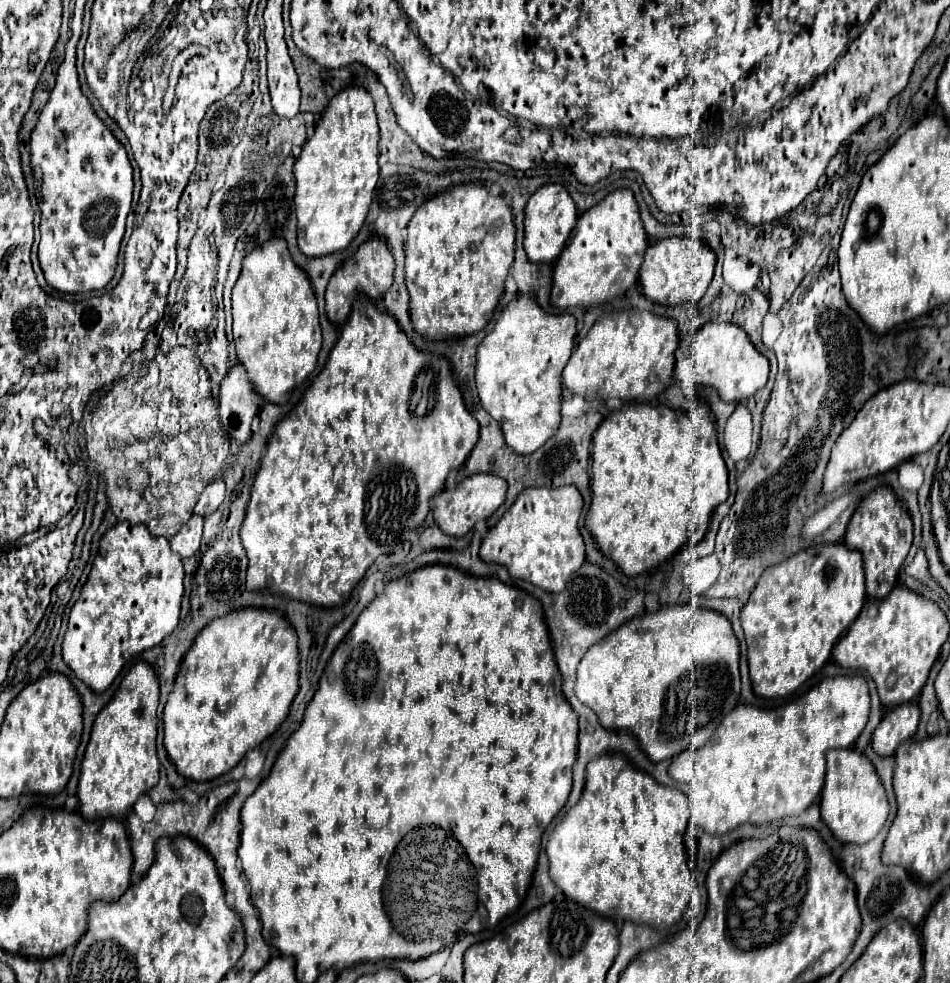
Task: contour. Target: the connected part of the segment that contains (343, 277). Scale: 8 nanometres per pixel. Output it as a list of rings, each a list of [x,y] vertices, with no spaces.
[[[369,238],[367,242],[363,242],[357,252],[353,254],[353,258],[349,260],[349,264],[343,264],[337,274],[333,274],[333,278],[329,280],[329,290],[325,294],[327,300],[327,318],[331,320],[331,324],[341,326],[345,324],[351,304],[353,304],[353,296],[361,290],[365,292],[371,300],[379,298],[381,294],[385,294],[385,290],[389,290],[389,286],[393,284],[393,270],[395,270],[395,262],[393,262],[393,254],[387,246],[385,240],[381,238]]]

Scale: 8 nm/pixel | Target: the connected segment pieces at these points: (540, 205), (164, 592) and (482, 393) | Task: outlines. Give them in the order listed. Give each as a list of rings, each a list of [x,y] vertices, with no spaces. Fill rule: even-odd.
[[[561,184],[541,186],[525,208],[525,252],[531,262],[553,262],[567,244],[577,222],[577,208]]]
[[[117,522],[101,538],[99,552],[93,560],[89,578],[81,588],[79,600],[71,608],[69,626],[63,640],[63,662],[93,692],[103,692],[133,656],[157,646],[175,630],[179,622],[181,598],[183,564],[181,558],[171,552],[169,540],[163,536],[155,536],[145,524]]]
[[[519,294],[501,312],[495,328],[485,336],[477,348],[475,382],[481,406],[499,422],[507,446],[517,454],[533,454],[539,450],[561,424],[561,372],[575,348],[575,316],[573,314],[547,314],[533,294]]]

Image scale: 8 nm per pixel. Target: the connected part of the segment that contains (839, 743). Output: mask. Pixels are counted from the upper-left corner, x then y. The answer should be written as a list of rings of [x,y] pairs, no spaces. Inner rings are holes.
[[[833,676],[833,678],[825,678],[821,680],[815,688],[811,688],[803,698],[793,700],[789,704],[777,707],[775,709],[758,708],[751,704],[737,704],[735,710],[731,714],[727,714],[721,724],[717,726],[717,730],[713,732],[709,744],[701,746],[701,748],[687,748],[683,750],[677,758],[673,758],[671,766],[669,766],[669,776],[681,784],[687,800],[689,800],[689,810],[691,810],[691,820],[703,828],[707,834],[725,834],[733,828],[737,828],[739,824],[745,822],[769,822],[769,820],[777,820],[777,818],[785,818],[785,816],[799,816],[809,804],[813,804],[813,800],[821,794],[821,786],[825,780],[825,756],[829,750],[833,748],[849,748],[855,744],[855,740],[859,738],[859,734],[863,732],[867,718],[869,718],[869,708],[871,708],[871,698],[869,698],[869,690],[867,690],[867,682],[863,676]]]

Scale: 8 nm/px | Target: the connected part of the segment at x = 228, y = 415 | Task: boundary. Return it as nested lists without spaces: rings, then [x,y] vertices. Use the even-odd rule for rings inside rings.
[[[243,364],[229,368],[219,388],[219,414],[225,432],[237,442],[247,442],[251,436],[251,420],[259,412],[257,392]]]

